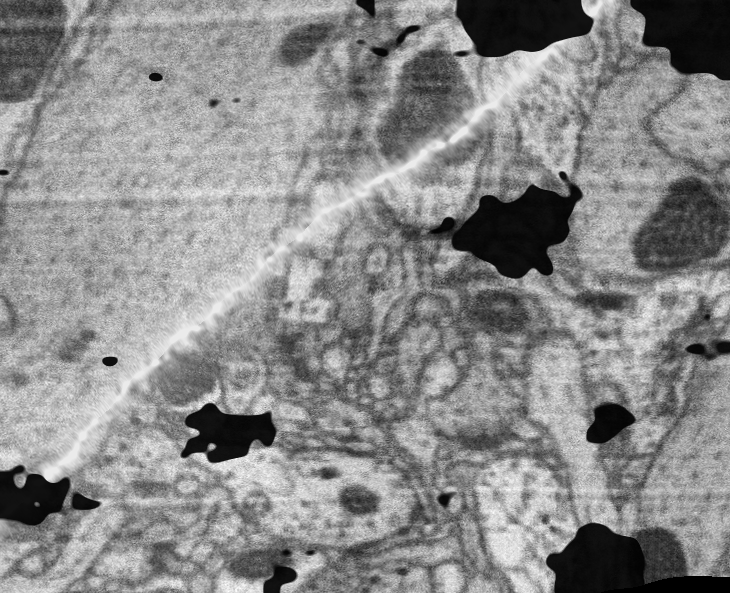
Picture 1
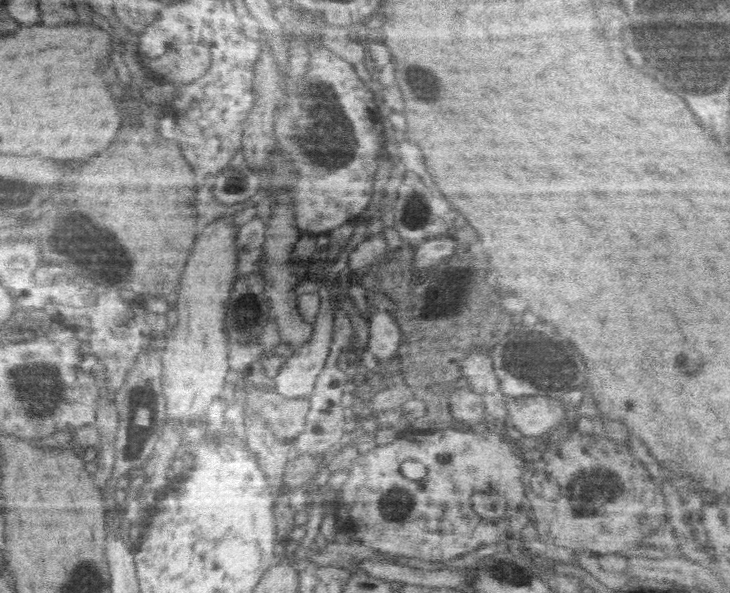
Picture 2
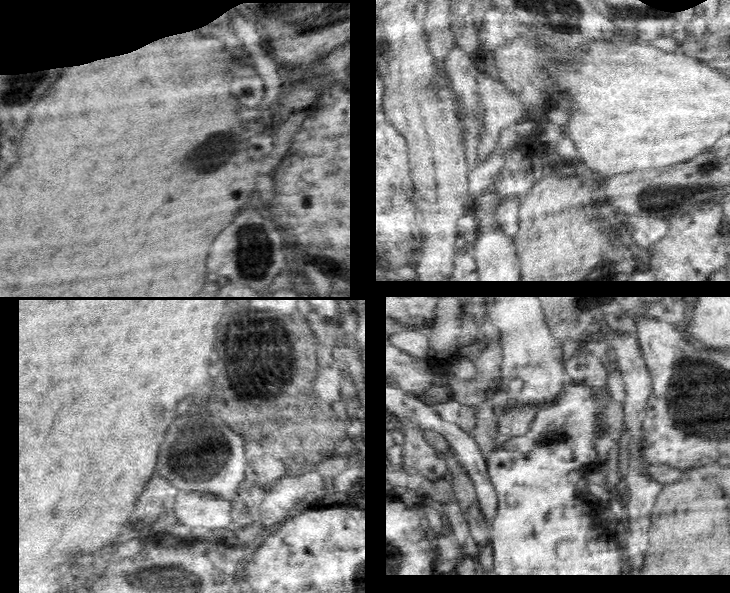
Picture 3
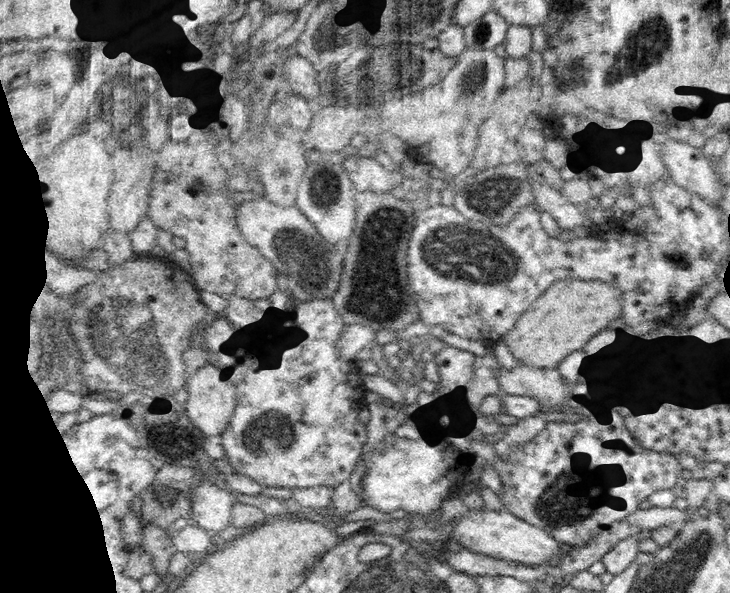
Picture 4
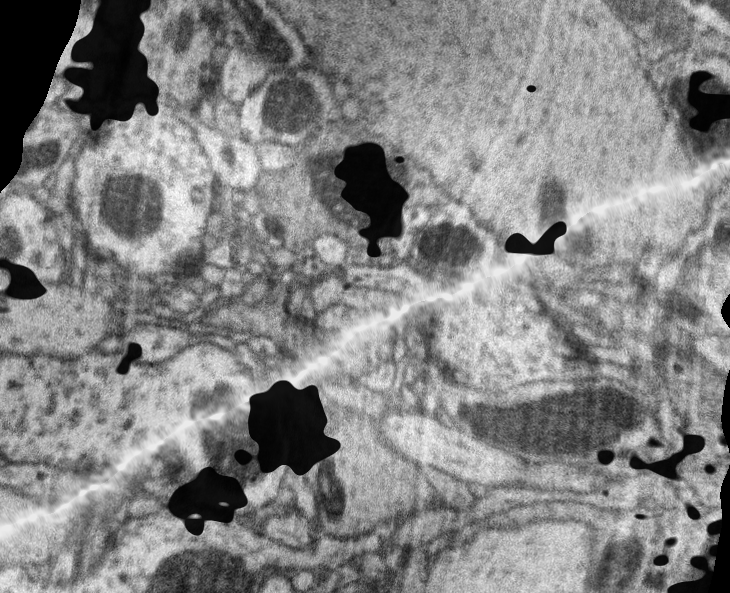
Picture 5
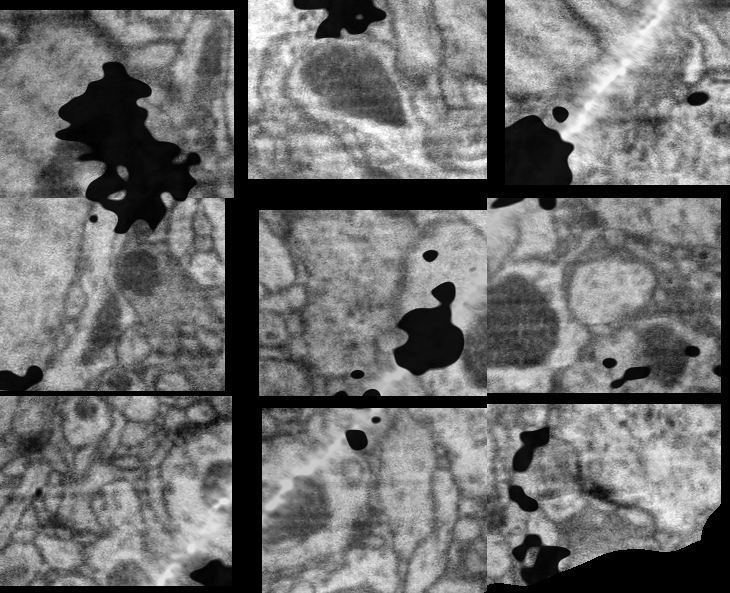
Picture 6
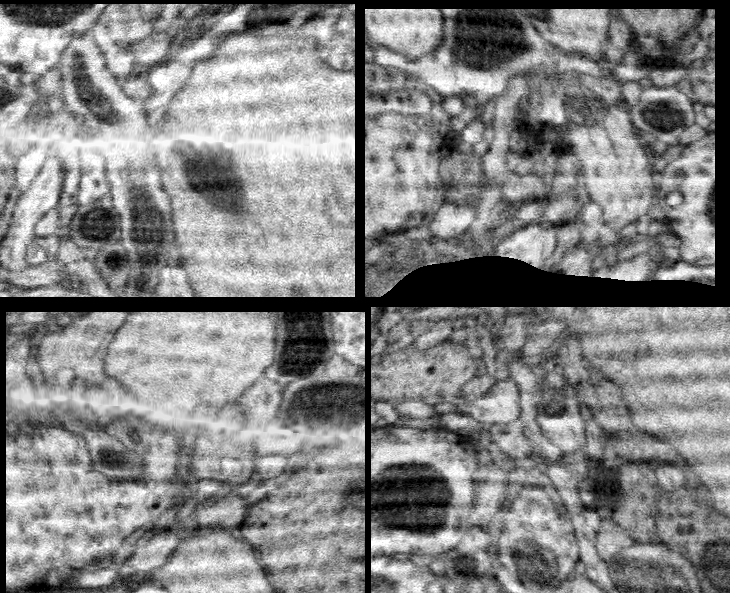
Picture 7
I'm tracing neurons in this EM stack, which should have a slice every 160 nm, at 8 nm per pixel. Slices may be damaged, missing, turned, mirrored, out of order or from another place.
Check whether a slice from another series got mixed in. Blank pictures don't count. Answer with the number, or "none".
4

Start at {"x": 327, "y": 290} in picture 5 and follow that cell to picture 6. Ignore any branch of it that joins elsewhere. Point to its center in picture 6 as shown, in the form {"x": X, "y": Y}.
{"x": 270, "y": 256}

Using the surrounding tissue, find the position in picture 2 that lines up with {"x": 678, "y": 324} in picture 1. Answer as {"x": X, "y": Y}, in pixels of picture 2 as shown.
{"x": 79, "y": 317}

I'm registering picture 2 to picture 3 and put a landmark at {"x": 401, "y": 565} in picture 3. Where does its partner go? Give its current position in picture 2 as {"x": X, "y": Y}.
{"x": 377, "y": 516}

